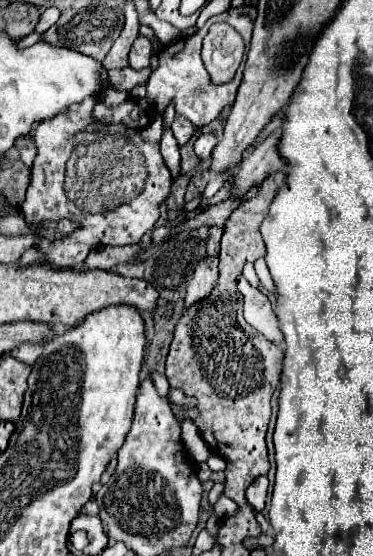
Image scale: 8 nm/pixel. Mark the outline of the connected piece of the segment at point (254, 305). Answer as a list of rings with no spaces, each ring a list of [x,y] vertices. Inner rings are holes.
[[[243,276],[237,278],[237,290],[243,294],[243,316],[245,320],[261,332],[265,338],[269,338],[273,344],[283,346],[283,334],[279,330],[279,322],[271,310],[271,302],[253,288]]]

